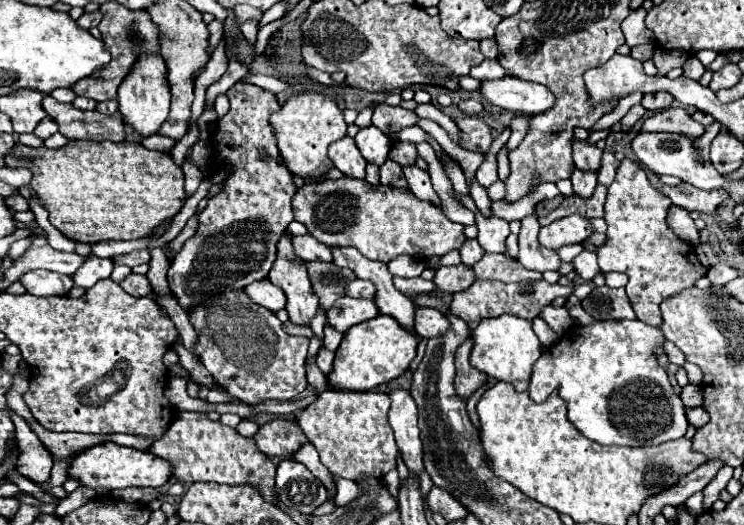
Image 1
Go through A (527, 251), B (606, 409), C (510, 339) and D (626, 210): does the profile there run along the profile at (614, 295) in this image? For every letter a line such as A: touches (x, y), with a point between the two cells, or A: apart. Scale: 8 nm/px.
A: apart
B: touches (616, 319)
C: apart
D: touches (630, 302)

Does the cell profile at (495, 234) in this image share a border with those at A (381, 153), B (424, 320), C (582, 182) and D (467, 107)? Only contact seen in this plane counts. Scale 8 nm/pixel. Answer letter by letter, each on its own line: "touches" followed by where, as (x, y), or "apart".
A: apart
B: apart
C: apart
D: apart

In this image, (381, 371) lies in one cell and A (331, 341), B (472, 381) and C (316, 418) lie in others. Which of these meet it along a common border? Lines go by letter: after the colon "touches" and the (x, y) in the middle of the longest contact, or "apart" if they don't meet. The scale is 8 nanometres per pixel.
A: touches (339, 343)
B: apart
C: touches (362, 390)

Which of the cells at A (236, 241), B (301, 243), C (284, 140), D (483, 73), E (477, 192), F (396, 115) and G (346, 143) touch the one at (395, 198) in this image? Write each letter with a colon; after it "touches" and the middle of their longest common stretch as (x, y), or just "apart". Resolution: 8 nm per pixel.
A: touches (291, 204)
B: touches (318, 239)
C: touches (315, 181)
D: apart
E: apart
F: apart
G: touches (353, 177)

